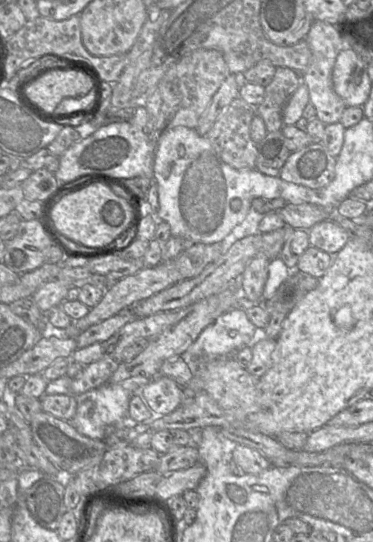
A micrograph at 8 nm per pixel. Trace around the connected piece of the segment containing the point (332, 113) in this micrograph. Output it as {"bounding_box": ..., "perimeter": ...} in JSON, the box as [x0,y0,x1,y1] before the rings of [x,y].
{"bounding_box":[300,21,348,125],"perimeter":[[[313,21],[304,40],[310,48],[311,58],[306,70],[300,73],[302,82],[308,88],[310,102],[316,109],[316,116],[325,125],[337,123],[340,121],[346,105],[334,90],[332,71],[336,58],[345,48],[345,42],[348,42],[348,38],[345,31],[337,29],[335,25],[322,21]]]}

